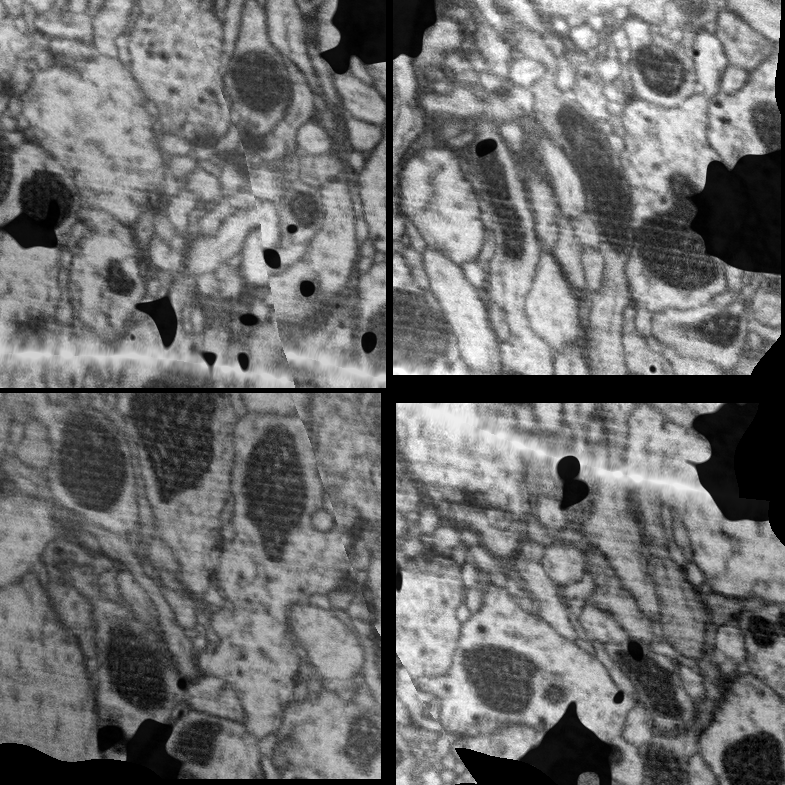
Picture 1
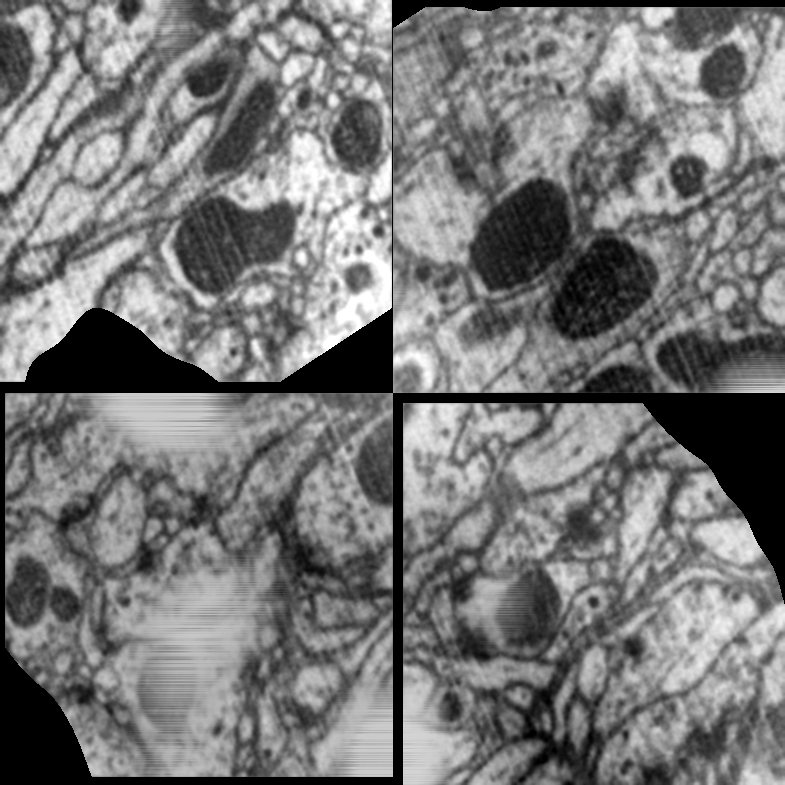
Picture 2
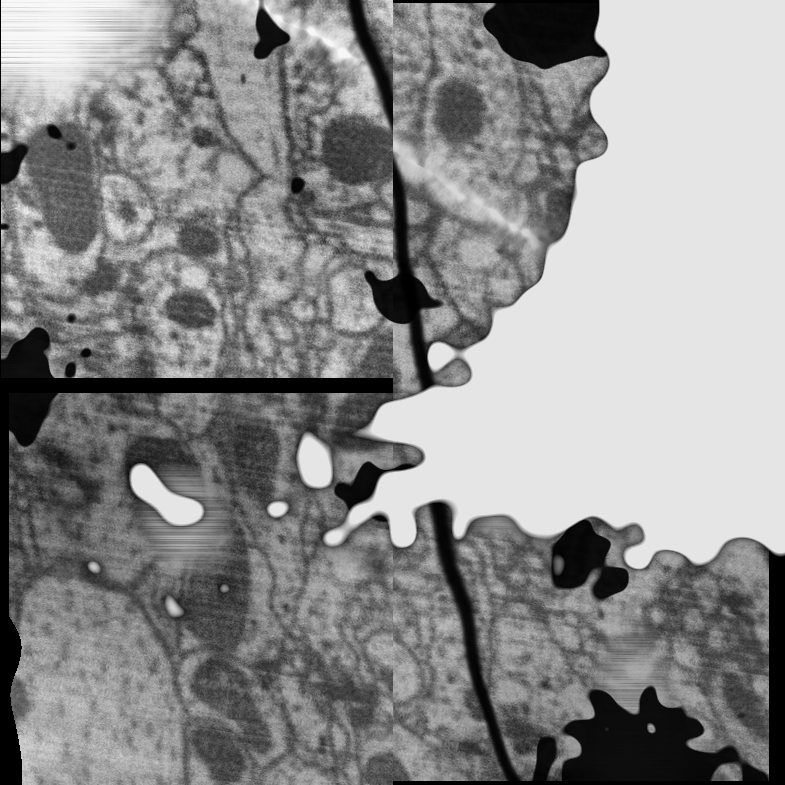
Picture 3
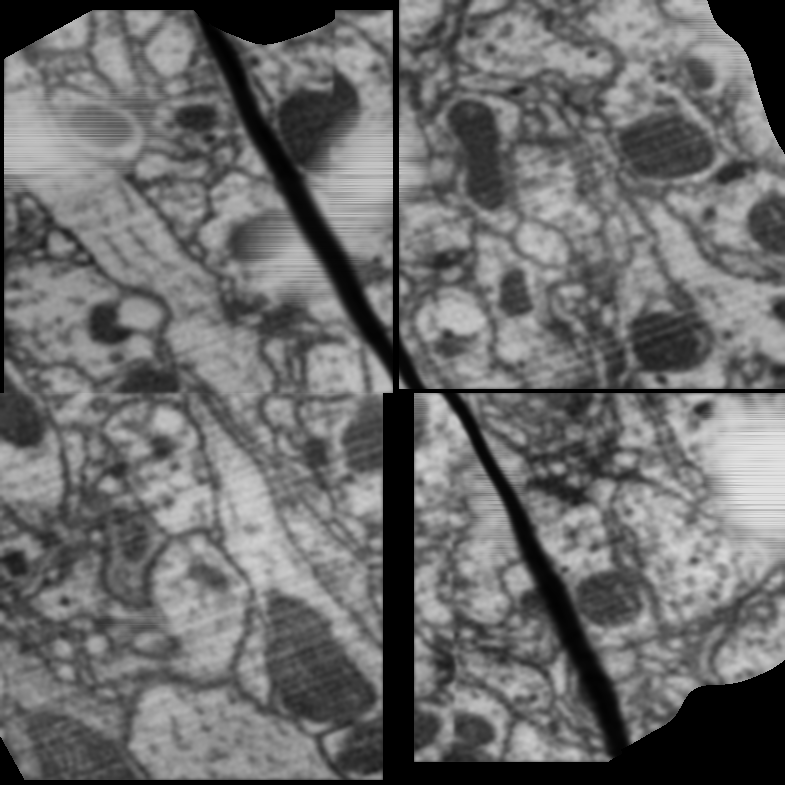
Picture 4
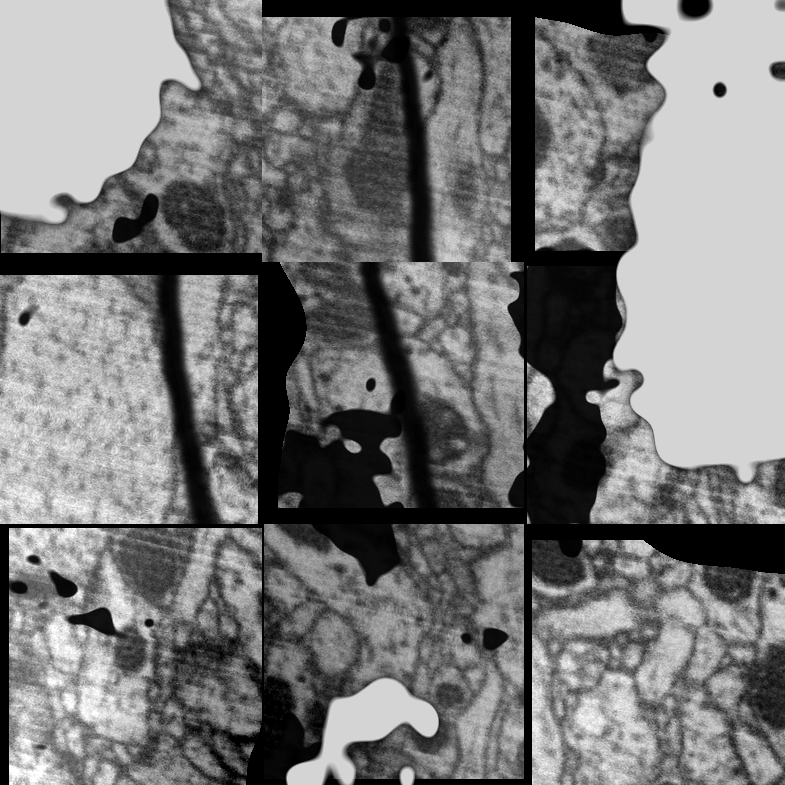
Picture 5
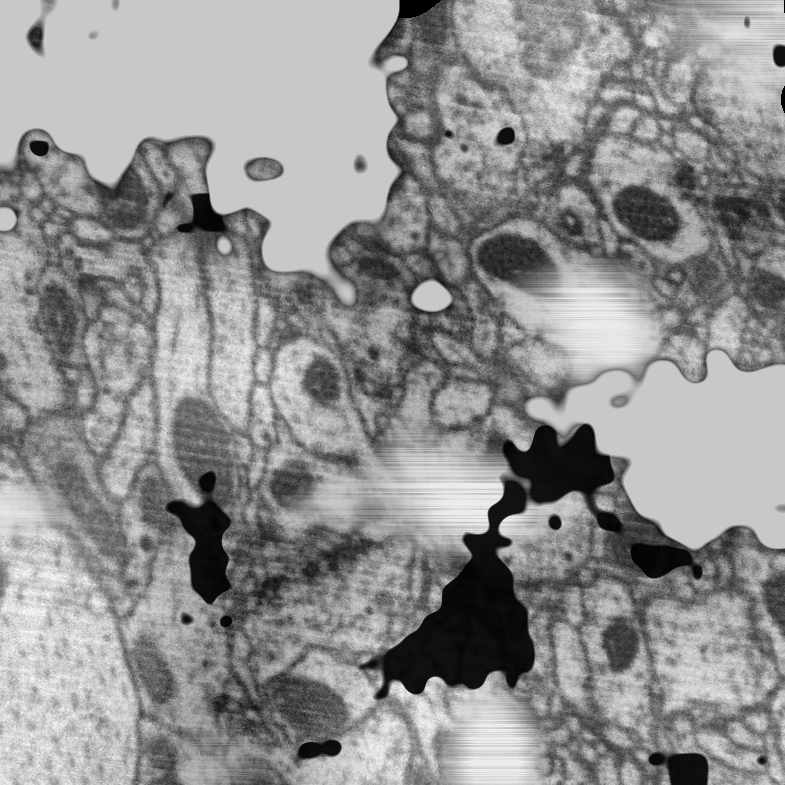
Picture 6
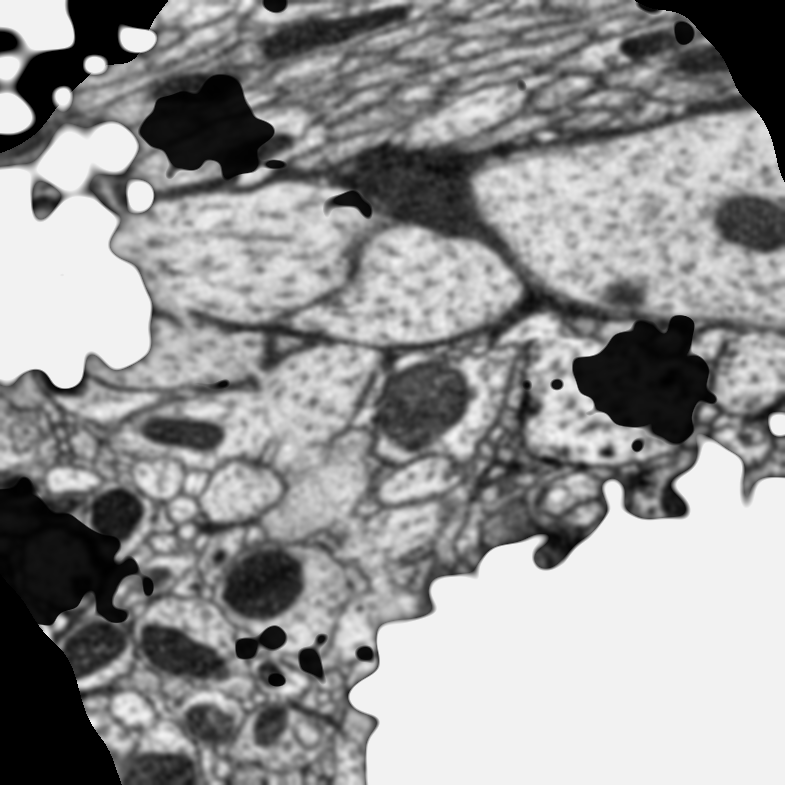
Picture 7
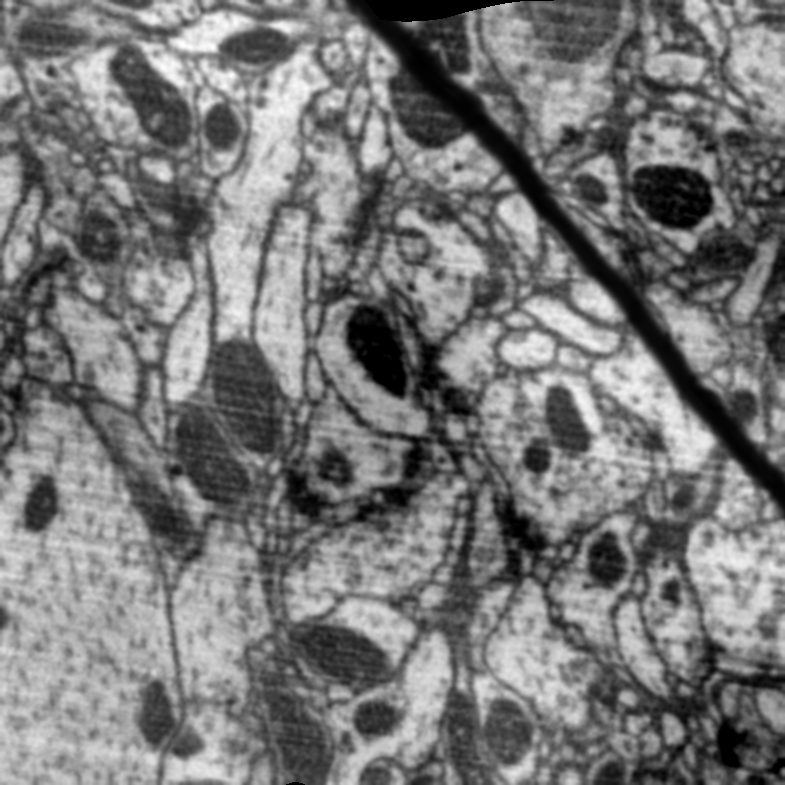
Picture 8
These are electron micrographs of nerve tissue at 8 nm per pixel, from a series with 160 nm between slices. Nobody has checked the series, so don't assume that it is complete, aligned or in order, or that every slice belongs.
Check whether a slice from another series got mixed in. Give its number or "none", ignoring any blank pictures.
7

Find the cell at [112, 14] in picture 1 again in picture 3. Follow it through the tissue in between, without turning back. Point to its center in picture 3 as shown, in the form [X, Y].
[184, 68]

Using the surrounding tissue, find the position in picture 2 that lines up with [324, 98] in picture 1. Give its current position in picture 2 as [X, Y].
[556, 667]

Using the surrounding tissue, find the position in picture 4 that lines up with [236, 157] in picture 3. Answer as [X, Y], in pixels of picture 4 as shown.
[145, 301]

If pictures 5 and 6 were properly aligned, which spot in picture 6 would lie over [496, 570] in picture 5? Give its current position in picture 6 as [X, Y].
[704, 291]

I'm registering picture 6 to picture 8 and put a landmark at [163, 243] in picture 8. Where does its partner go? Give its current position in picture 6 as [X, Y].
[115, 294]

